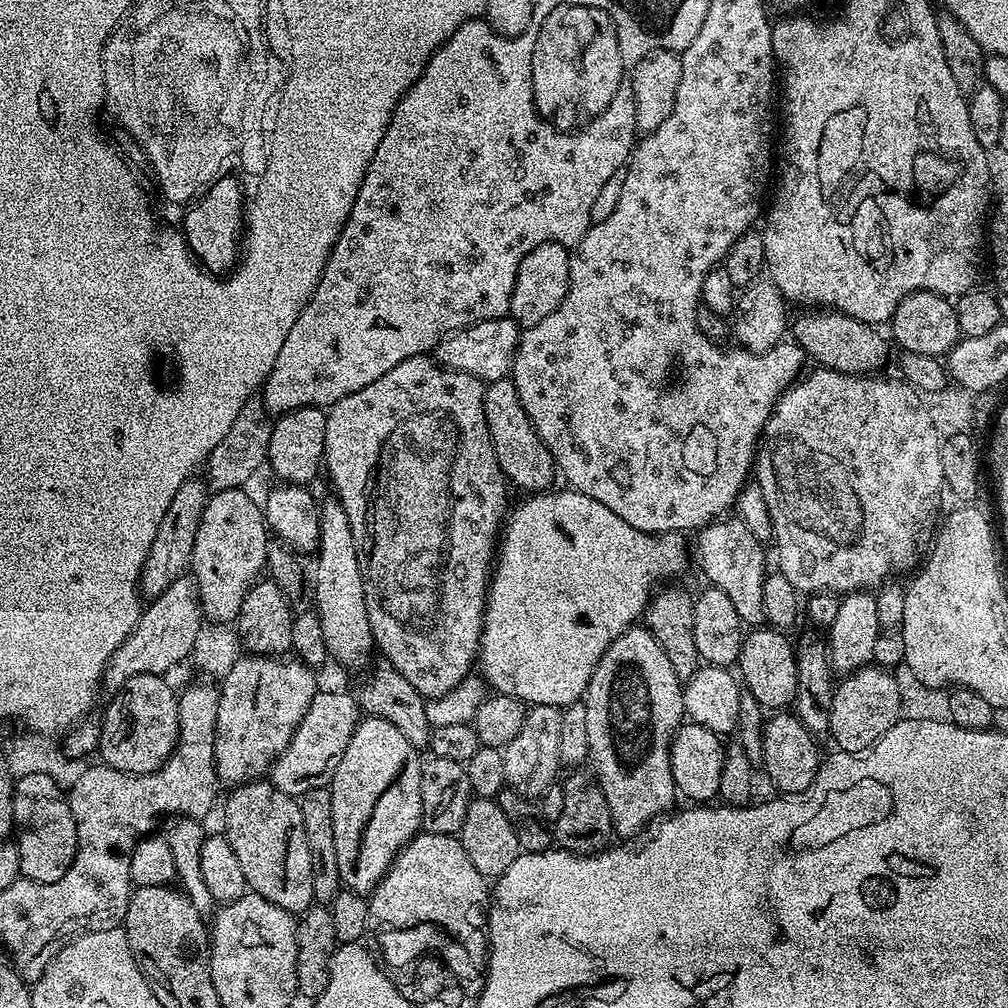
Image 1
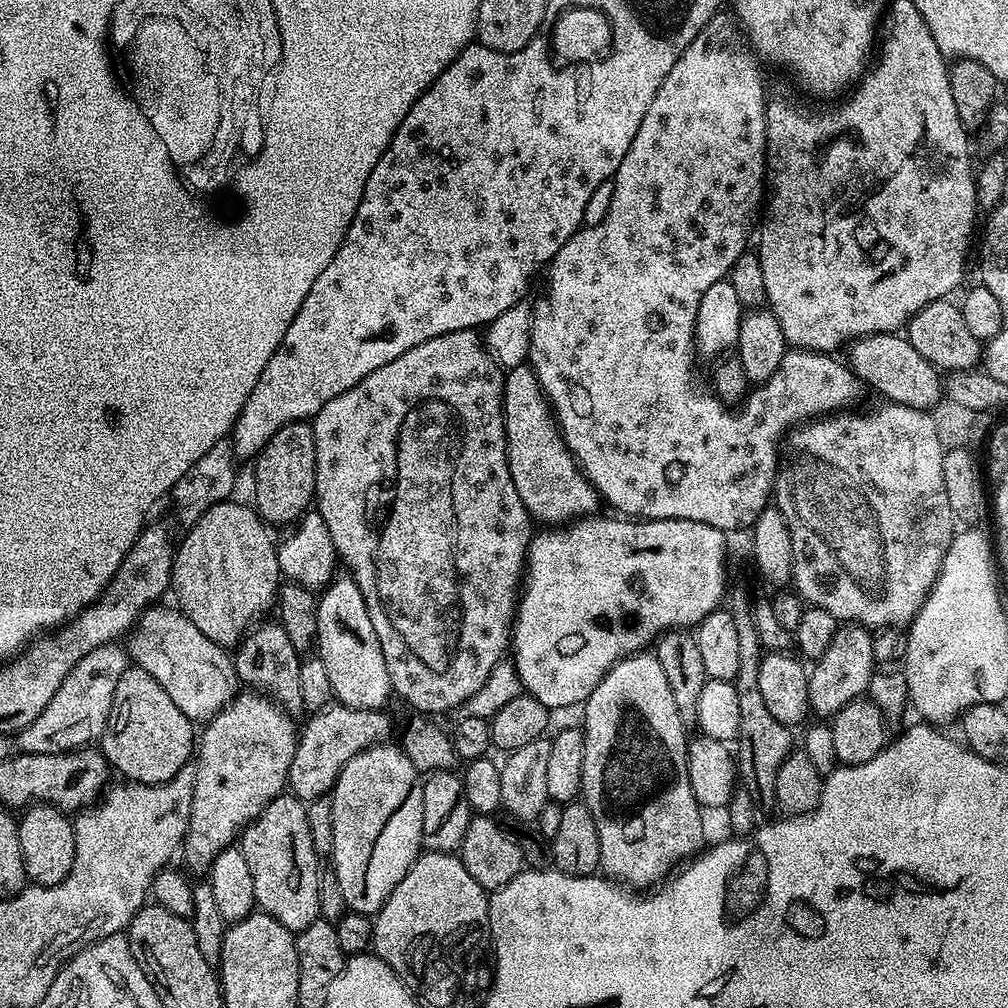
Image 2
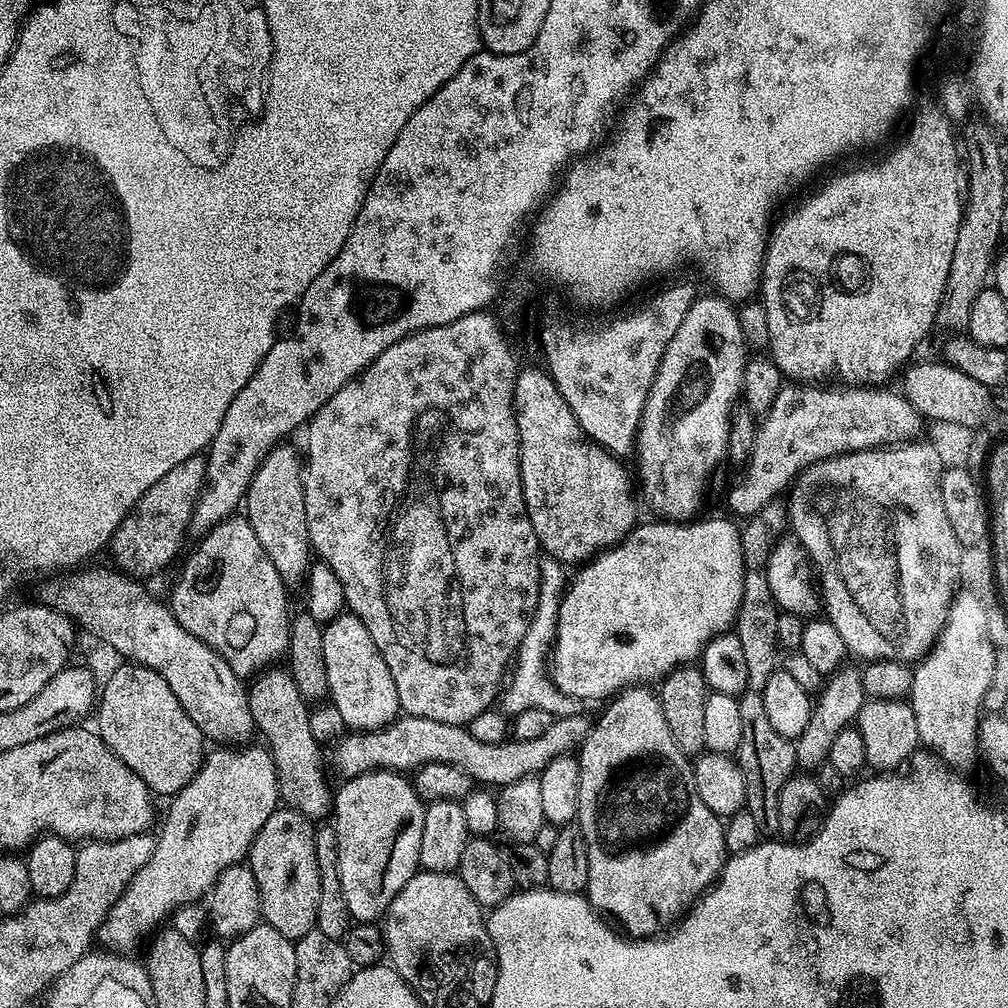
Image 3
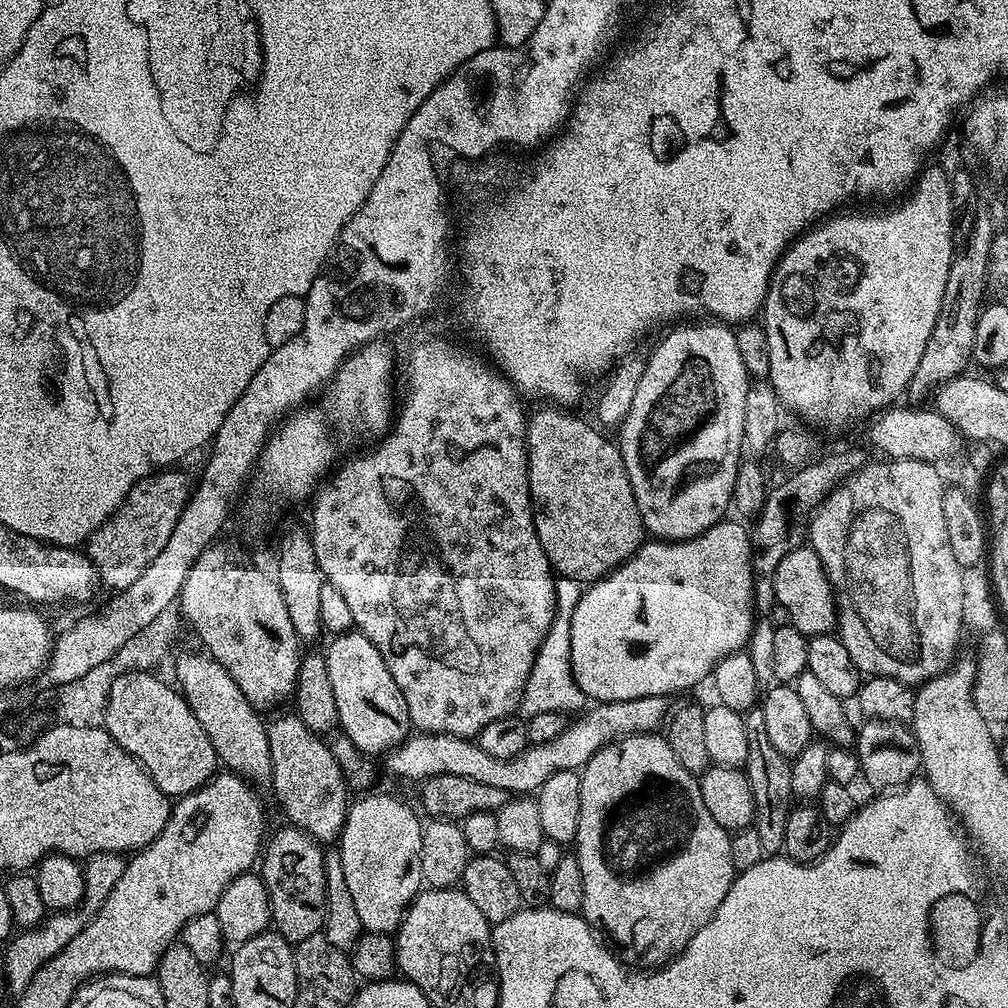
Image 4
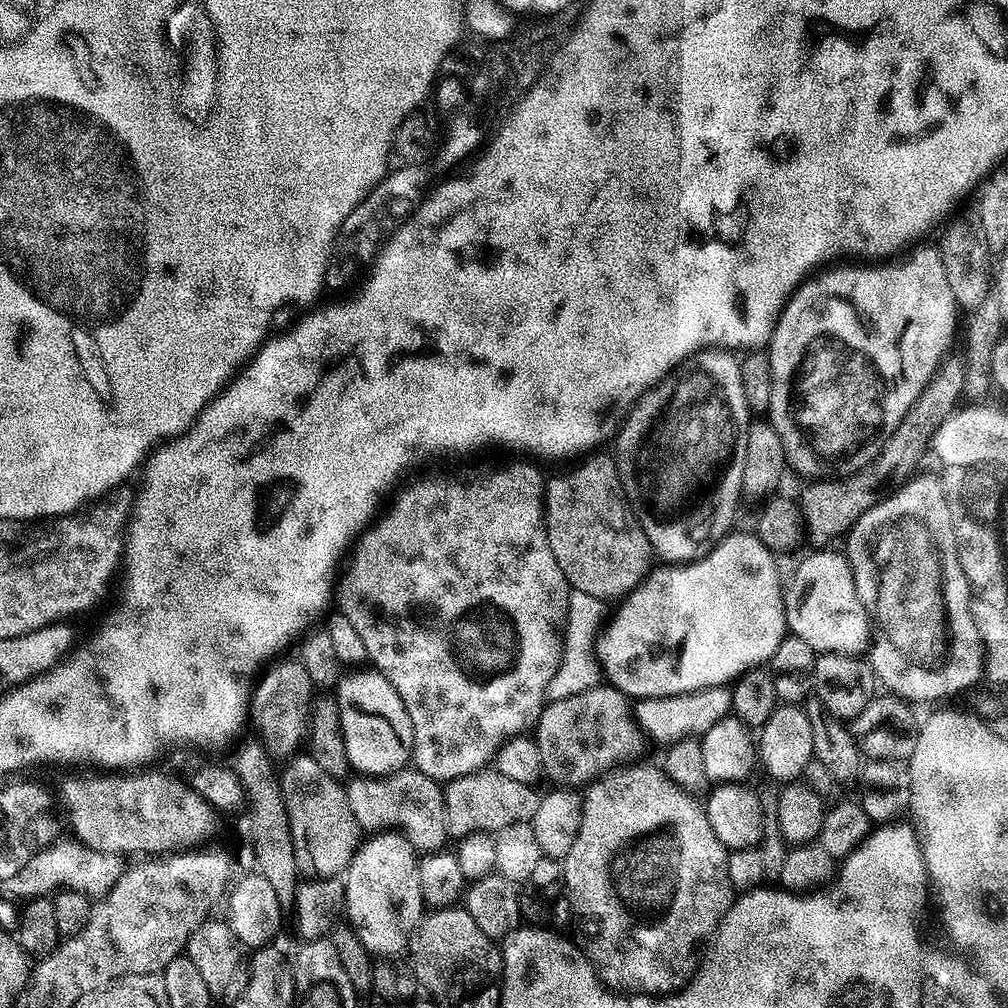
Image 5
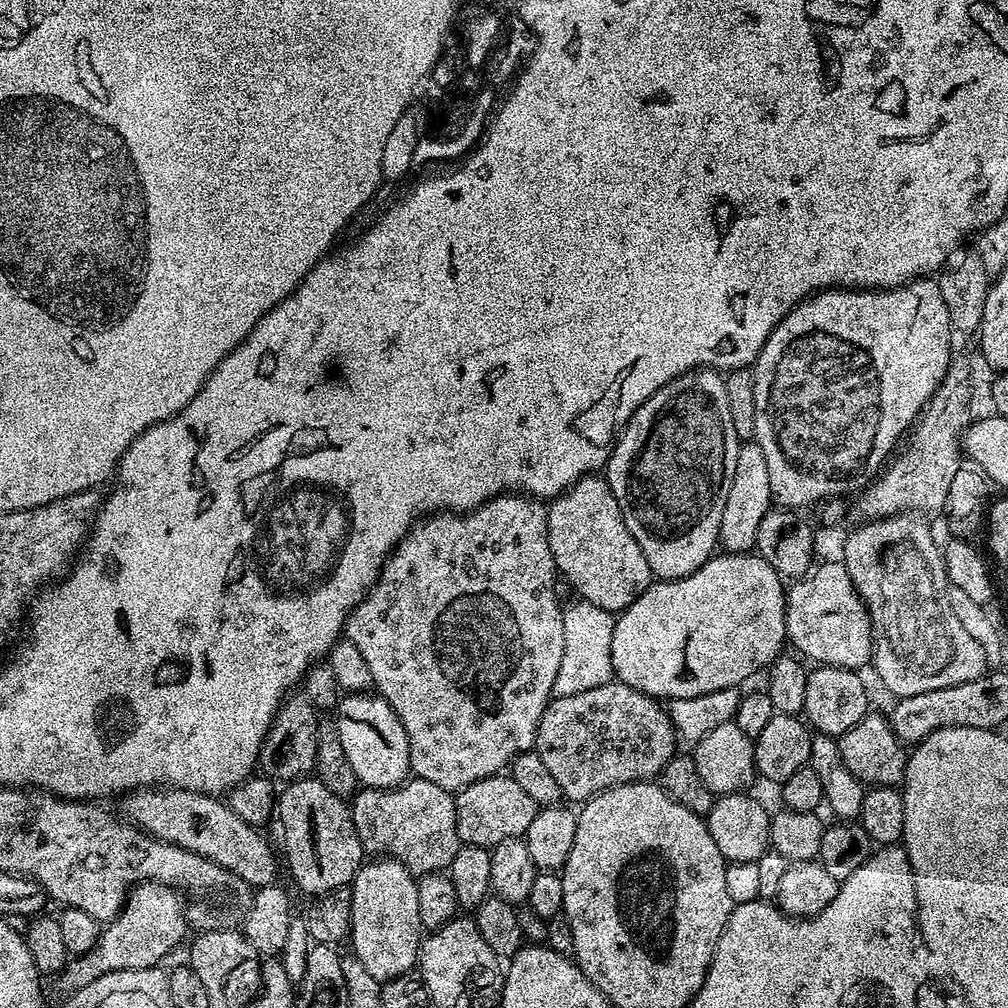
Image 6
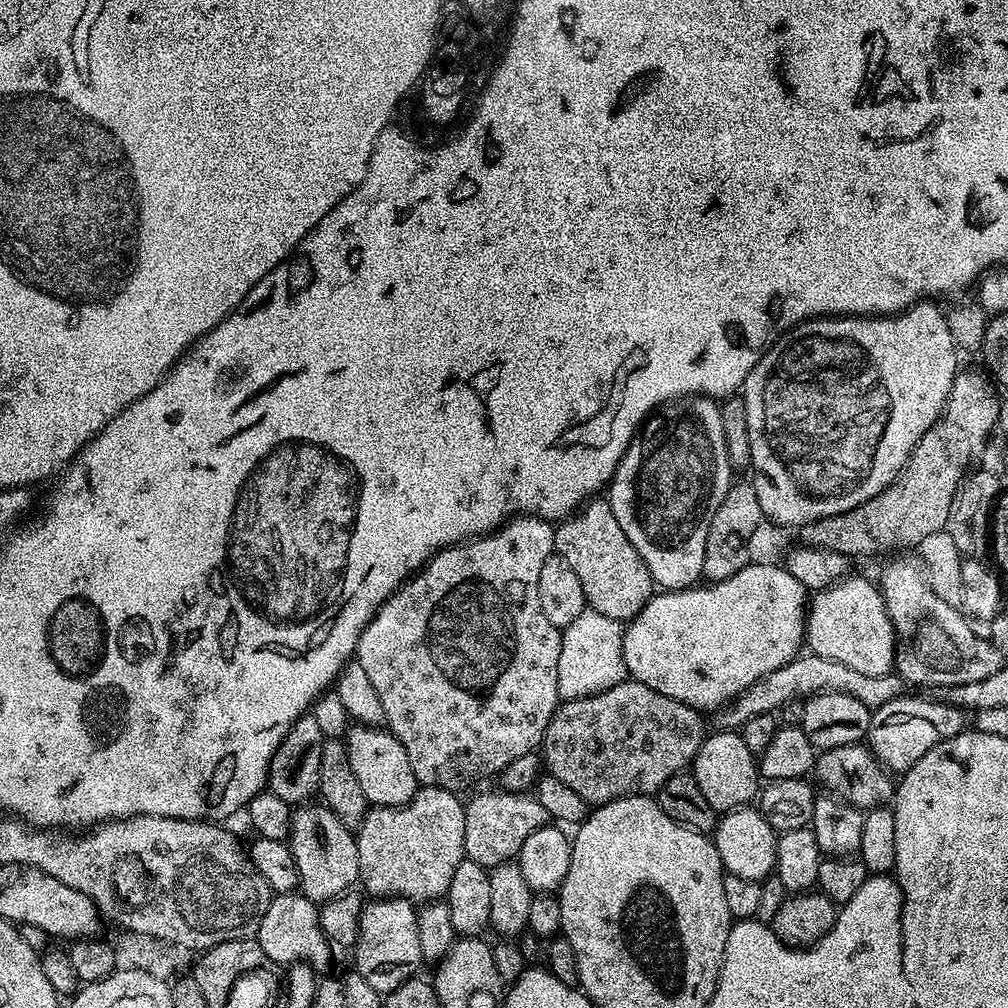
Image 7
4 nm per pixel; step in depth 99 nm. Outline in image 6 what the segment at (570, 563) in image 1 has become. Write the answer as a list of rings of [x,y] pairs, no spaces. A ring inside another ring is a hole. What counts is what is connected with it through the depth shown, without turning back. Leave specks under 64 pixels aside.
[[[733,552],[731,554],[716,554],[708,560],[694,574],[681,580],[665,580],[649,584],[646,591],[626,609],[616,616],[614,638],[610,642],[610,658],[615,679],[619,683],[636,688],[640,692],[664,702],[671,702],[678,698],[698,698],[698,694],[710,694],[714,690],[734,688],[743,685],[743,680],[748,680],[759,668],[767,669],[777,656],[781,655],[785,647],[788,631],[784,617],[784,601],[786,599],[786,584],[777,572],[765,562],[758,554],[747,552]]]

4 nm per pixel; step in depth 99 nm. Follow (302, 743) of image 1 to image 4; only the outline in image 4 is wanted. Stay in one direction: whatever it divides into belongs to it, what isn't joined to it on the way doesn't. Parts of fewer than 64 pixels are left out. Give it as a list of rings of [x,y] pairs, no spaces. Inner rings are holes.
[[[643,696],[633,700],[610,700],[589,707],[576,720],[569,723],[550,742],[532,744],[518,753],[514,758],[494,758],[480,748],[479,743],[463,736],[440,736],[436,732],[420,732],[409,735],[397,748],[387,753],[388,768],[396,776],[405,776],[408,780],[423,782],[432,776],[454,774],[470,782],[482,782],[482,786],[498,786],[509,794],[535,794],[539,792],[542,782],[550,774],[562,770],[583,769],[584,765],[598,754],[600,748],[624,740],[627,736],[638,736],[641,732],[655,733],[656,728],[665,723],[669,715],[669,701],[662,696]]]

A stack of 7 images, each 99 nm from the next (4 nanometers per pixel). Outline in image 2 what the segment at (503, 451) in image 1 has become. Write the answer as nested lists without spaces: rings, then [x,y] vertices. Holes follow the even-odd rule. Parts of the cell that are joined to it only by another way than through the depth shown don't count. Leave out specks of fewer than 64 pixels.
[[[527,363],[507,369],[502,394],[502,410],[510,474],[518,490],[518,498],[522,498],[529,517],[533,521],[541,520],[544,523],[541,525],[544,526],[564,526],[573,520],[593,515],[599,509],[596,507],[601,507],[600,495],[597,494],[596,487],[580,471],[576,459],[572,457],[572,451],[568,449],[564,437],[560,435],[560,426],[556,422],[556,417],[552,415],[552,405],[540,391],[538,378]]]

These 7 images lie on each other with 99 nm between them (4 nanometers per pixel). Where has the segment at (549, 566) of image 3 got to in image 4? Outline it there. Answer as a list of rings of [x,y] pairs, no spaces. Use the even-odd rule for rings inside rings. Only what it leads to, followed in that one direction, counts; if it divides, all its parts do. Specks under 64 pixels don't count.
[[[565,576],[556,582],[556,613],[552,619],[548,633],[536,655],[534,666],[530,670],[530,678],[524,687],[520,699],[519,715],[531,718],[538,714],[576,714],[585,707],[586,697],[572,677],[572,663],[570,662],[570,622],[574,618],[574,606],[578,606],[582,585],[576,580]]]

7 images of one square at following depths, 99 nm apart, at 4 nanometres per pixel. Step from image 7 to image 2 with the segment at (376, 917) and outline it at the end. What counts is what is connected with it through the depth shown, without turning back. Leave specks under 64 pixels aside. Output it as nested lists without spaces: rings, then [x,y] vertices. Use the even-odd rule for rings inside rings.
[[[392,742],[362,750],[362,754],[350,758],[340,771],[330,793],[334,810],[330,866],[336,872],[345,909],[371,917],[412,869],[424,842],[423,789],[421,772],[406,758],[403,748]]]

